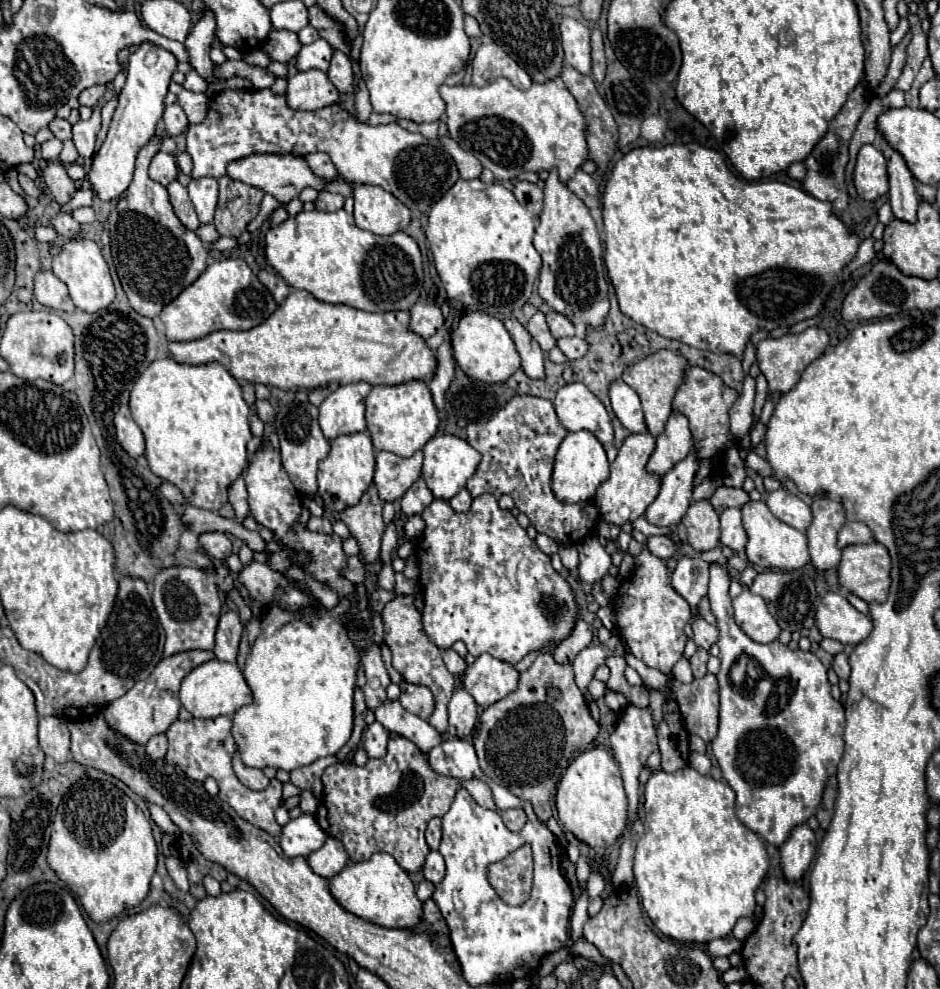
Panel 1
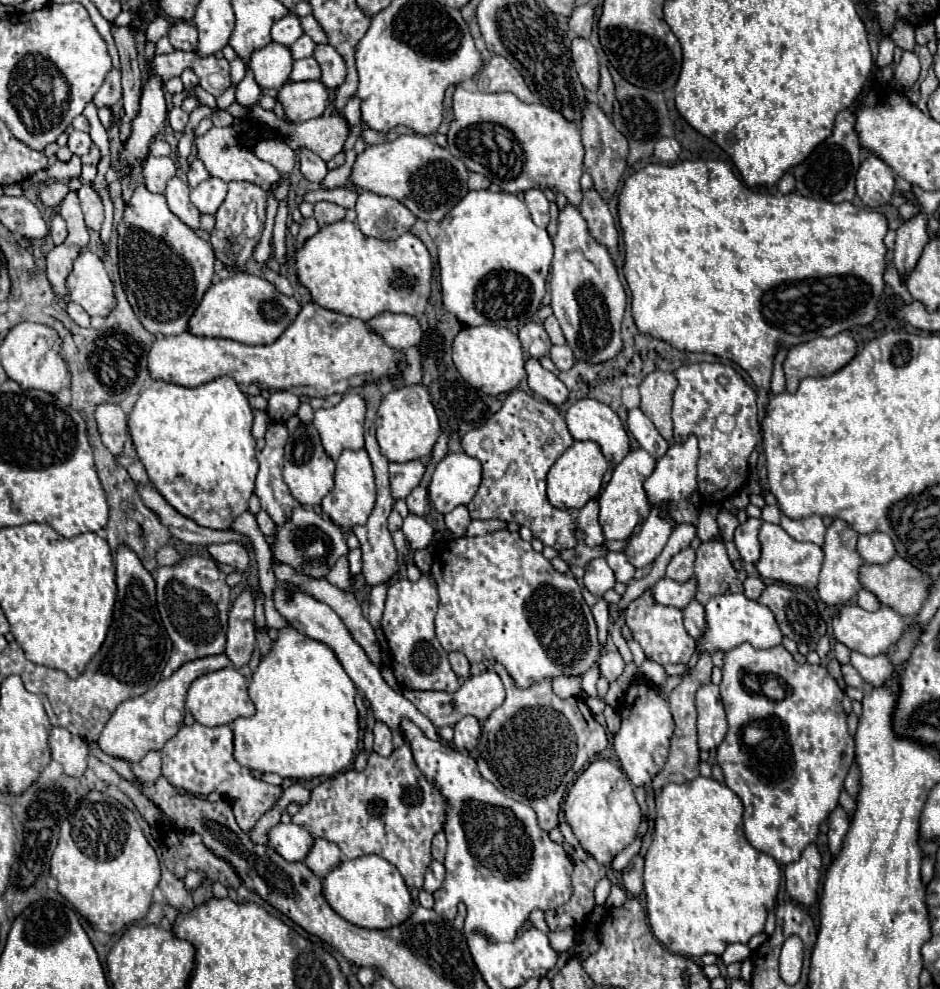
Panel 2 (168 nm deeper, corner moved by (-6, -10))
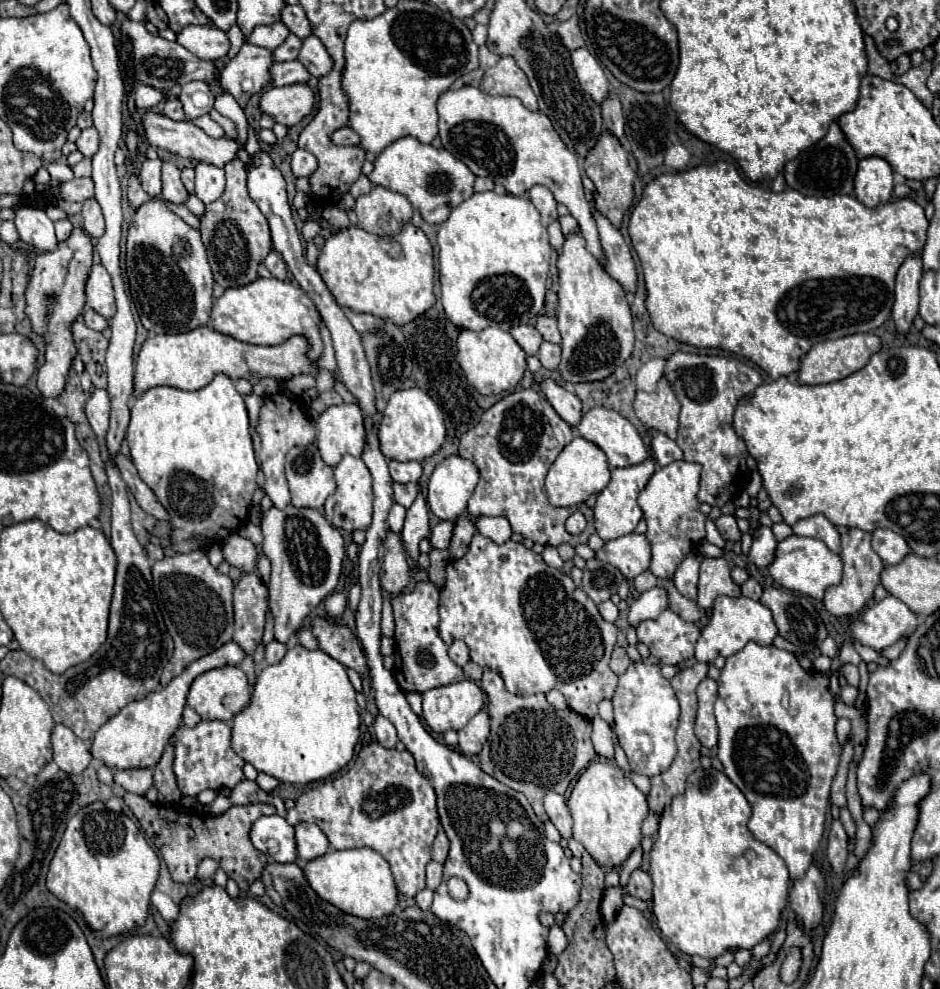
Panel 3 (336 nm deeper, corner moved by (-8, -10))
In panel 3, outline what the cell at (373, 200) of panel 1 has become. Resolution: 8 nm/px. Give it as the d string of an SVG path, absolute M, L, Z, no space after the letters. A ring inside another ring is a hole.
M372 187L370 193L360 195L354 207L358 215L358 227L374 235L398 235L402 227L412 219L410 201L384 187Z

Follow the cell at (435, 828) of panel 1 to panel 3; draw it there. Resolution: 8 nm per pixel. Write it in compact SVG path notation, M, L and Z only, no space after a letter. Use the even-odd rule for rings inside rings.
M440 829L436 839L434 839L434 849L432 849L432 859L438 861L438 863L444 863L446 857L448 857L450 847L450 841L446 837L446 833Z

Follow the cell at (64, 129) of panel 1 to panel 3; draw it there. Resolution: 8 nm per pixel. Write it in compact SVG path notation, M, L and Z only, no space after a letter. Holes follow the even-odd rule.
M94 127L84 129L82 135L76 139L76 145L84 157L92 157L98 151L98 131Z

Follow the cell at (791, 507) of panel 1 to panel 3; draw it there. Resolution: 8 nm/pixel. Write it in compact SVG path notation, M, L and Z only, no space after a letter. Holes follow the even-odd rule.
M812 515L808 519L802 519L796 525L792 525L792 529L794 529L794 535L820 539L826 543L830 551L840 553L840 533L824 515Z

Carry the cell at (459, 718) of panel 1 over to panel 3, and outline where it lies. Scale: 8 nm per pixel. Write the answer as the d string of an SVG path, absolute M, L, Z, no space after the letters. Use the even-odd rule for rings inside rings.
M482 709L458 731L460 749L466 757L478 755L482 751L484 743L488 741L488 729L490 729L490 719L488 719L488 713Z

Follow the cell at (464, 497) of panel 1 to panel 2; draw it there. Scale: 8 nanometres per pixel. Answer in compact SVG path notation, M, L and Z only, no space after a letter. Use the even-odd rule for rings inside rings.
M464 505L456 507L454 511L450 511L446 517L446 527L450 529L450 533L460 539L460 537L466 537L466 527L470 525L470 515L468 515L468 509Z

